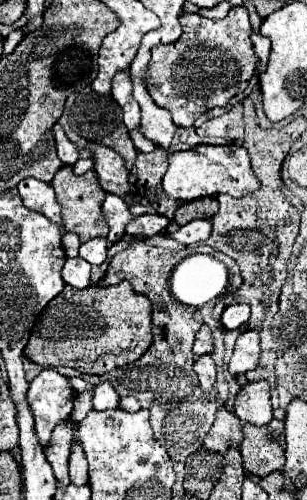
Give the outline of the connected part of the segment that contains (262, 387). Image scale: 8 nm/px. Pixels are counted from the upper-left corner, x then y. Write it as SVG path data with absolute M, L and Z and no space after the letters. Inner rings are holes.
M267 381L247 383L239 389L235 397L235 415L251 425L265 425L273 419L273 409L269 401Z

